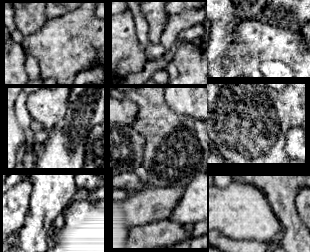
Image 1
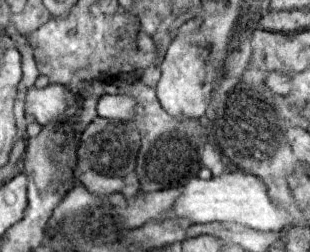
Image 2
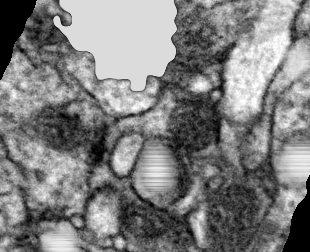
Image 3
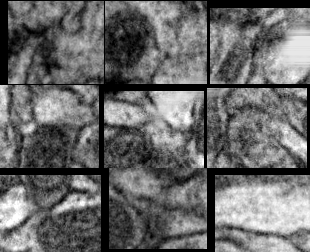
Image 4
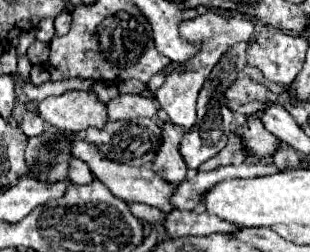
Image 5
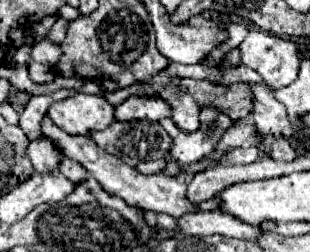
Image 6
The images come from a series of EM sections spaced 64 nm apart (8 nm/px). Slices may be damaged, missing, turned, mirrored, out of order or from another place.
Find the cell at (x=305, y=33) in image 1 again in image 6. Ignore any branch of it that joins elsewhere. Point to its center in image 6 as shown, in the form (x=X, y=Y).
(x=277, y=61)

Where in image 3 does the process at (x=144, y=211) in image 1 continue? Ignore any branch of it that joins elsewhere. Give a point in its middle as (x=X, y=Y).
(x=231, y=137)

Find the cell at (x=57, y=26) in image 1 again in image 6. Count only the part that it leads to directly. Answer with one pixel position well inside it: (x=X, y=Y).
(x=119, y=38)

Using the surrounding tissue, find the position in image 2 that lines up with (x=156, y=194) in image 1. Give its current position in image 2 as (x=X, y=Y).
(x=147, y=198)

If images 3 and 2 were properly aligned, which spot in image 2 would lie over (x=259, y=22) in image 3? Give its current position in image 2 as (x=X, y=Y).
(x=286, y=193)

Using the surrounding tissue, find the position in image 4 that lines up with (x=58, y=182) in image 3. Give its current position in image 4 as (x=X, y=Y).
(x=78, y=51)

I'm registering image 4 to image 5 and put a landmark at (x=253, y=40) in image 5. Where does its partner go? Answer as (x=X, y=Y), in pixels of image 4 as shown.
(x=255, y=48)

